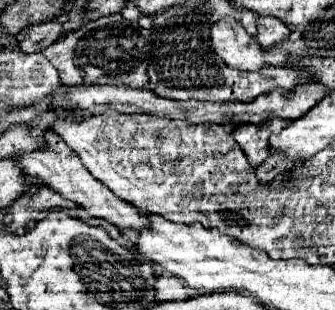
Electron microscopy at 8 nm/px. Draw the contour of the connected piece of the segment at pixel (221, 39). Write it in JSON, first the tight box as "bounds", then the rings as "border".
{"bounds":[211,16,263,70],"border":[[[231,16],[211,26],[211,46],[215,54],[231,68],[257,70],[263,68],[263,50],[257,40],[245,32],[245,28]]]}

